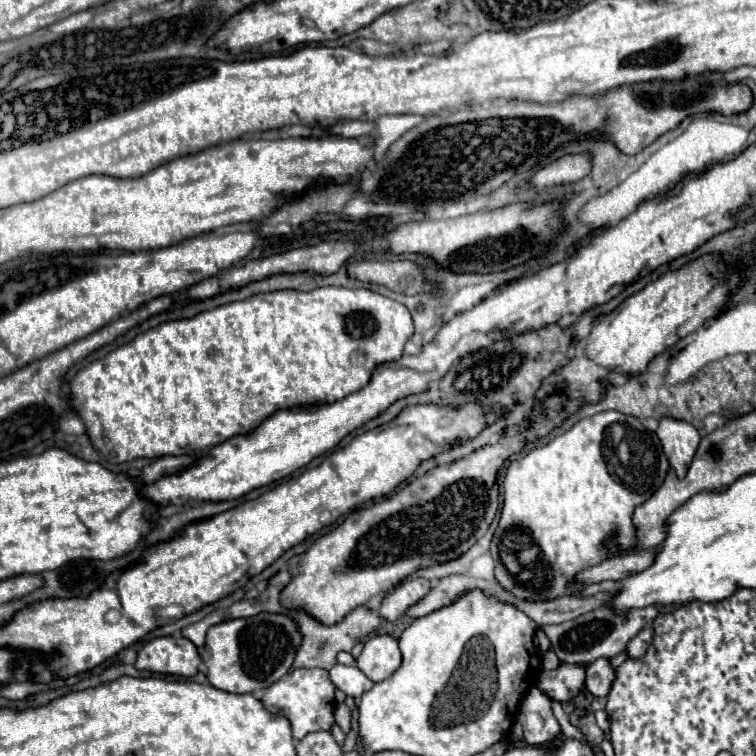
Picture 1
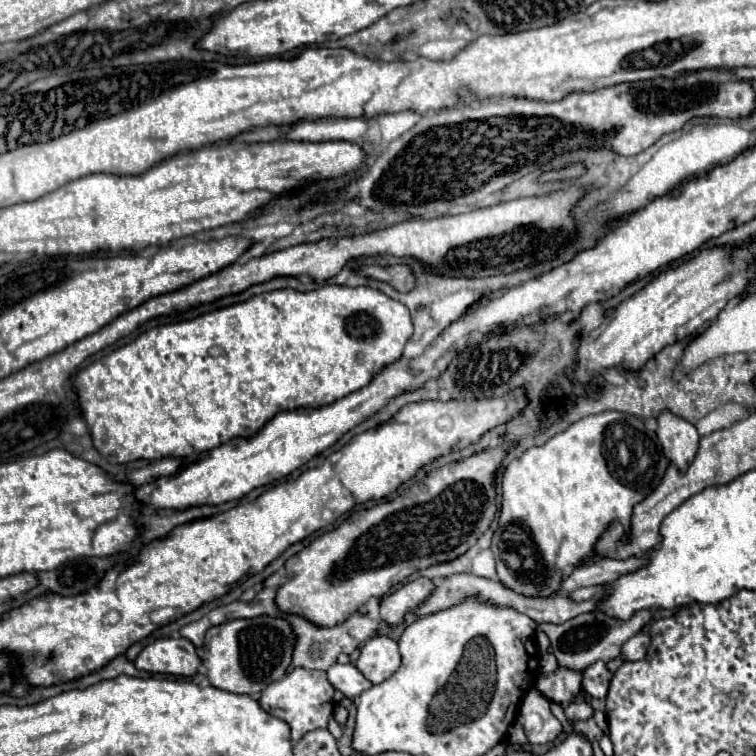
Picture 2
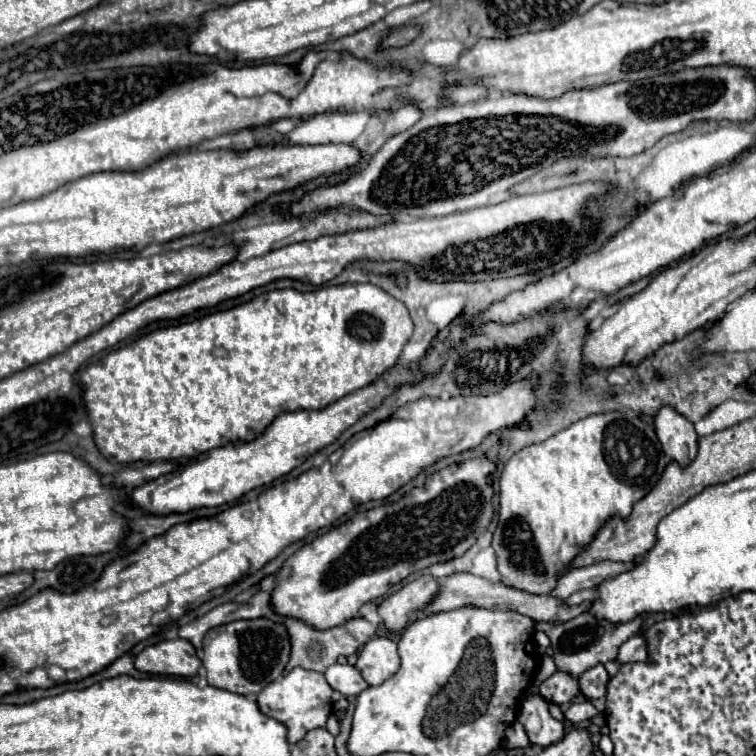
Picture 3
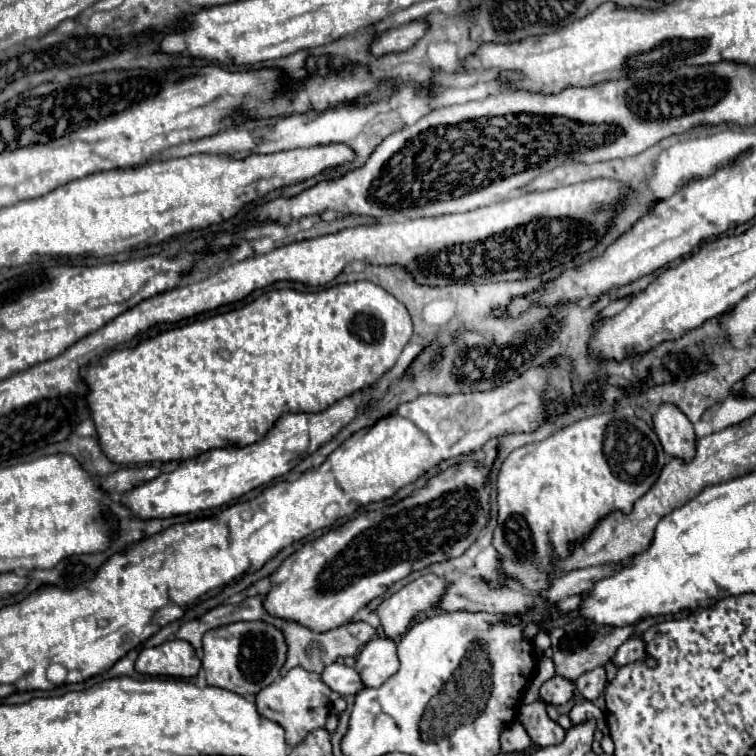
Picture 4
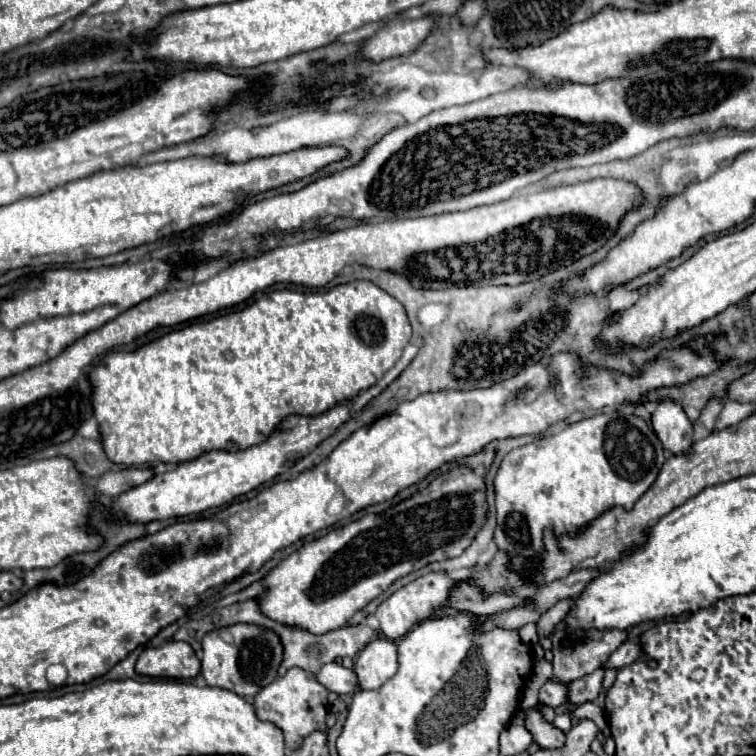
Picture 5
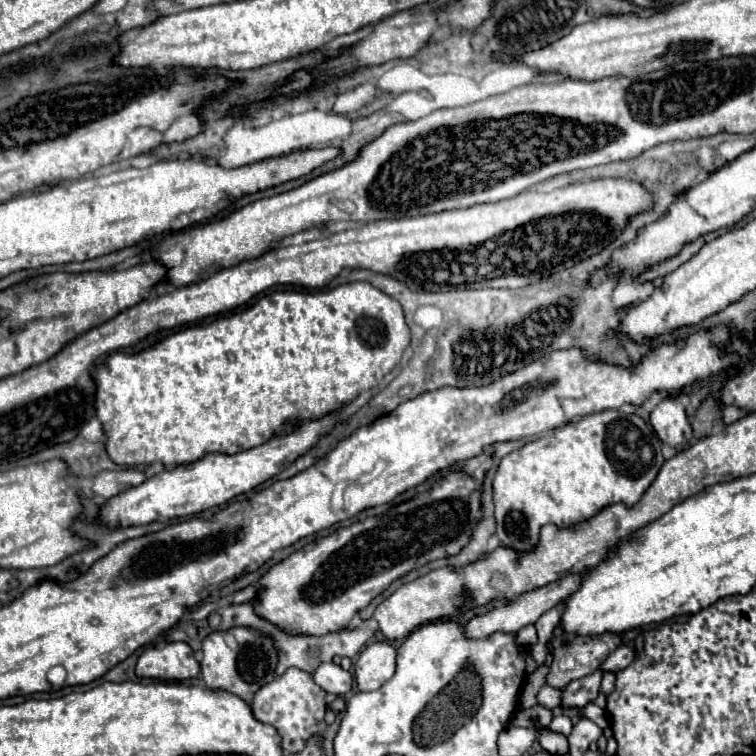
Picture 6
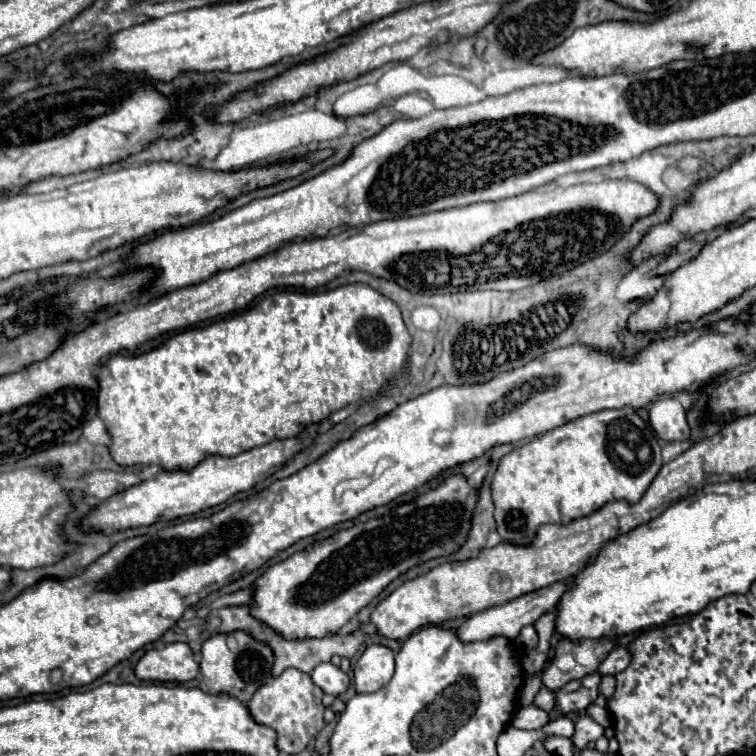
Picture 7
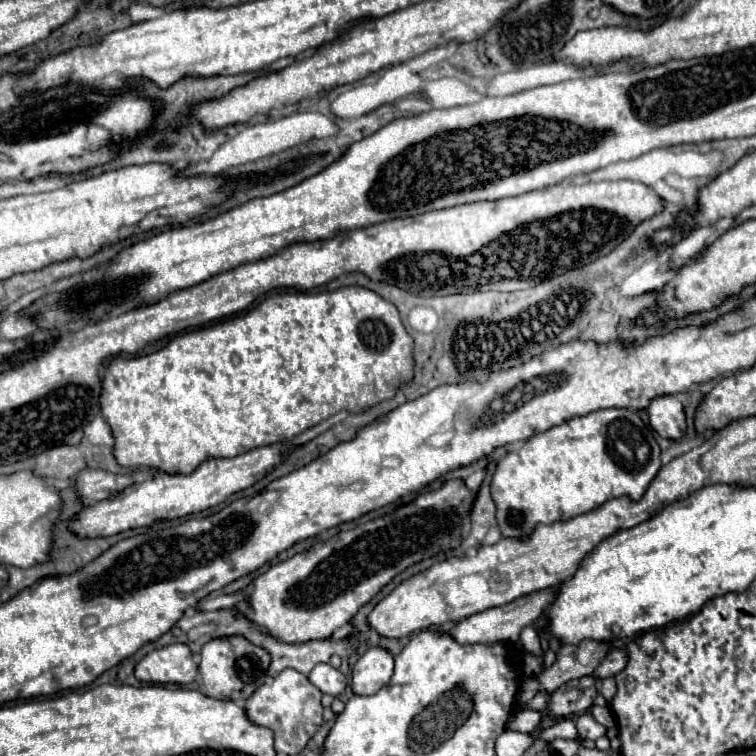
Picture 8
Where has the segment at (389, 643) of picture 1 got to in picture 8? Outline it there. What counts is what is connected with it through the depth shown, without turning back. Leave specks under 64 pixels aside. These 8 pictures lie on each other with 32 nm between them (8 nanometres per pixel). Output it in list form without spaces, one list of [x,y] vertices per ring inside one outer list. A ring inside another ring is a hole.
[[[370,646],[352,666],[354,694],[368,696],[390,682],[394,674],[394,656],[380,646]]]

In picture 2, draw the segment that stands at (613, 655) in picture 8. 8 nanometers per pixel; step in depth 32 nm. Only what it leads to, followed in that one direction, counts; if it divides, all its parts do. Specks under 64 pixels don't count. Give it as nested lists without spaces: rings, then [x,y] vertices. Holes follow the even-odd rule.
[[[648,630],[638,632],[632,636],[624,646],[622,646],[622,658],[624,660],[642,660],[646,656],[646,648],[650,644],[650,634]]]

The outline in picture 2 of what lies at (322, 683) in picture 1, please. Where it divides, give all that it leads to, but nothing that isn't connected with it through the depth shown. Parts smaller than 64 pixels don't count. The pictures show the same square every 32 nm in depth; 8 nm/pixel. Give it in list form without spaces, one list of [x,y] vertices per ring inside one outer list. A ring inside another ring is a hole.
[[[294,668],[286,674],[286,678],[276,680],[262,692],[260,706],[272,716],[286,720],[292,730],[292,740],[298,742],[312,730],[328,728],[328,722],[334,712],[334,686],[326,680],[324,670]]]

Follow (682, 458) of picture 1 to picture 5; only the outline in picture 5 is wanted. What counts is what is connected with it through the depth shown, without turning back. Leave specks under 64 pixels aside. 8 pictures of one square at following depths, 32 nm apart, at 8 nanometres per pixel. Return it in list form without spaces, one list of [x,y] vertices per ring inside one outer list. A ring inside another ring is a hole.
[[[668,400],[660,402],[656,412],[652,414],[652,426],[654,426],[654,432],[658,434],[662,446],[670,454],[682,456],[682,454],[692,452],[694,430],[680,404],[668,402]]]

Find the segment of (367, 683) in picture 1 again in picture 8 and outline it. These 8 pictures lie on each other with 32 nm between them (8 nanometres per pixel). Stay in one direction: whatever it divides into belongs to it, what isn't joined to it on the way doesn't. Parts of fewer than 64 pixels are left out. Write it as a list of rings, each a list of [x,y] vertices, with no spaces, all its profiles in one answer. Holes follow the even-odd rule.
[[[318,664],[308,674],[308,678],[316,688],[320,688],[324,694],[332,694],[332,696],[340,696],[348,686],[348,678],[340,670],[332,668],[330,664]]]

